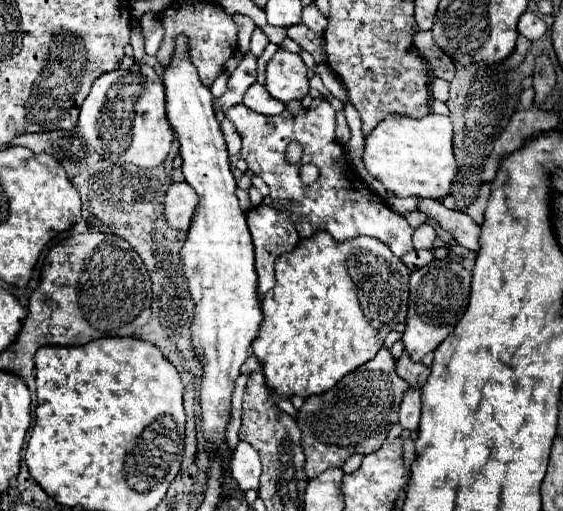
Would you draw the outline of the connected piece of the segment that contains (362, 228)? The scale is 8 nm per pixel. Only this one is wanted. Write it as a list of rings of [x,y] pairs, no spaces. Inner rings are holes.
[[[323,97],[323,103],[319,107],[309,109],[301,115],[291,115],[289,111],[285,111],[281,115],[267,117],[247,109],[243,103],[233,105],[231,109],[223,111],[223,115],[235,123],[243,139],[241,157],[247,161],[249,169],[267,183],[267,187],[271,189],[271,203],[277,209],[287,211],[301,239],[311,237],[317,231],[327,231],[337,241],[347,241],[359,235],[377,237],[397,257],[403,257],[413,249],[411,237],[415,229],[407,223],[407,219],[391,211],[381,201],[381,197],[375,191],[369,191],[367,183],[357,175],[353,181],[353,169],[345,159],[343,147],[335,139],[335,109],[331,107],[327,97]],[[291,139],[299,141],[303,147],[303,157],[299,163],[289,163],[285,157]],[[305,163],[313,163],[321,171],[319,179],[313,185],[303,185],[299,177],[299,167]]]

